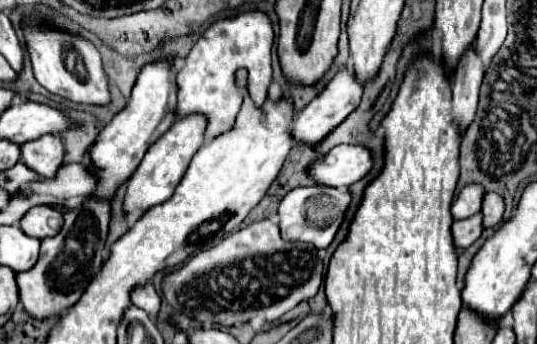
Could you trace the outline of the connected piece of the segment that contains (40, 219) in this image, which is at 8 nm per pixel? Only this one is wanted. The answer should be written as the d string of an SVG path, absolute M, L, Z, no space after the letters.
M33 207L23 215L19 225L29 237L55 237L63 225L63 213L53 207Z

